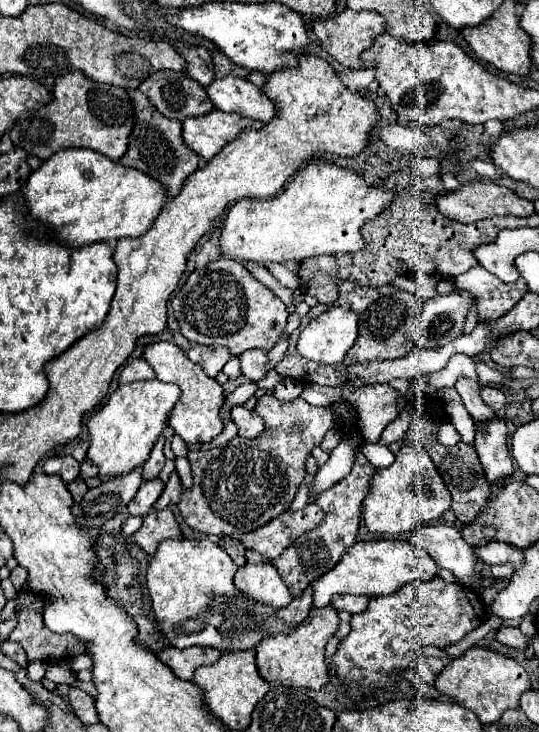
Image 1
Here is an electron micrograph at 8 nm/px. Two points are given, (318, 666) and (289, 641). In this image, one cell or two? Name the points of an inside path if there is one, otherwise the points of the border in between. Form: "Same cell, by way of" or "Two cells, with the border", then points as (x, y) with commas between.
Same cell, by way of (297, 647)

